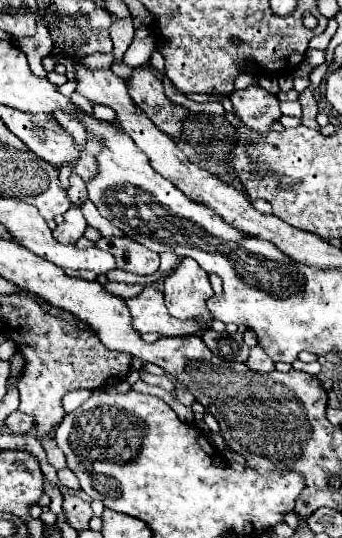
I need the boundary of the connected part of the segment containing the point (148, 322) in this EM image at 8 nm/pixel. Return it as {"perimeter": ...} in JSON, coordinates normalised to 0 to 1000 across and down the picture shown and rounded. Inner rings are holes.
{"perimeter":[[[424,532],[418,543],[395,554],[365,554],[365,569],[383,580],[389,610],[406,621],[418,617],[453,617],[465,625],[588,621],[588,606],[570,595],[506,591],[482,572],[477,546],[447,532]]]}

